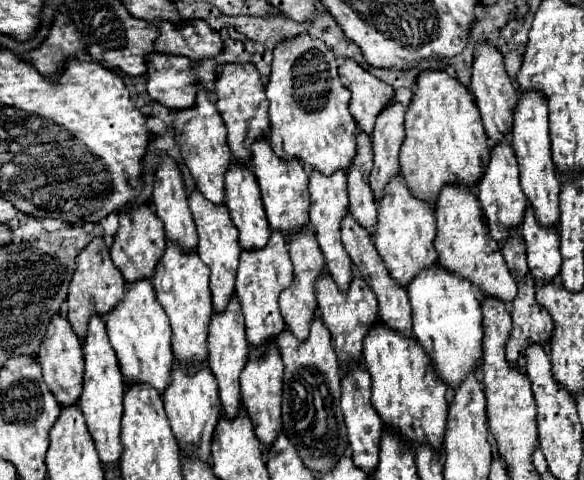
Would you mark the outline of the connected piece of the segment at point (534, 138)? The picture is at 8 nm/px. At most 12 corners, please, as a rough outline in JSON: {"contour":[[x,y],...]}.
{"contour":[[519,92],[513,152],[539,226],[559,226],[547,102]]}

